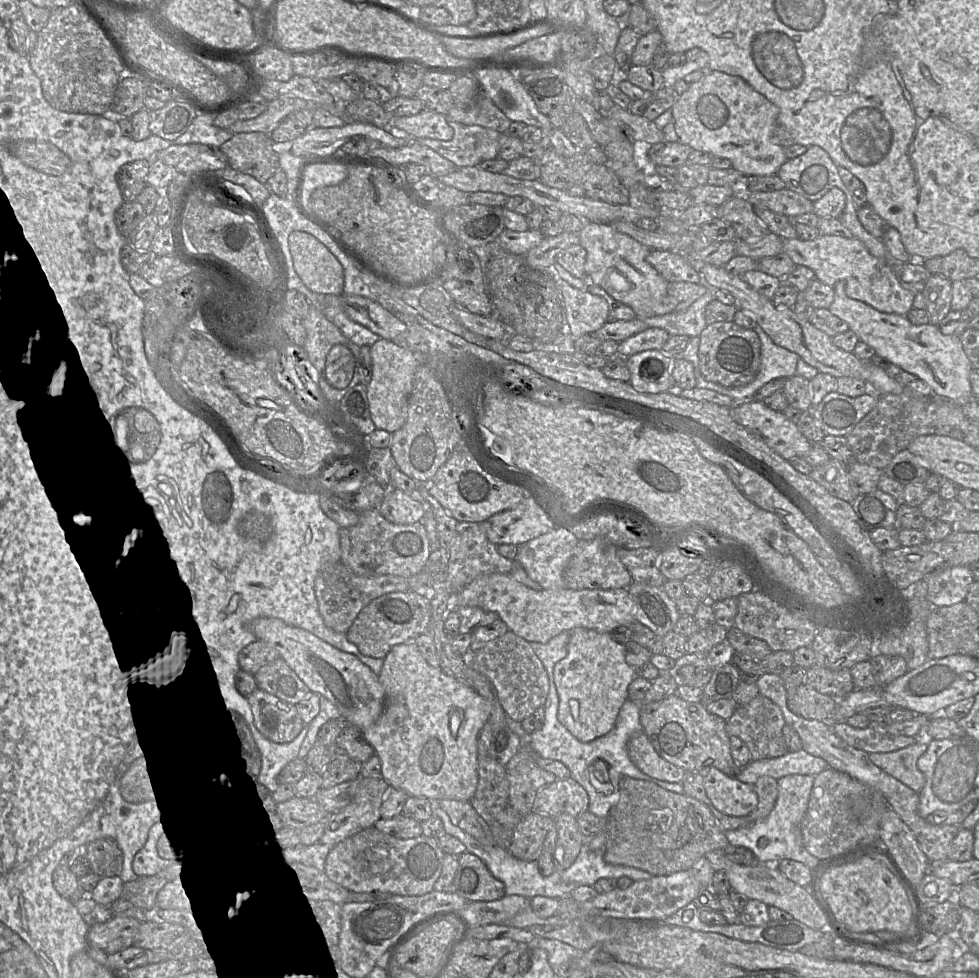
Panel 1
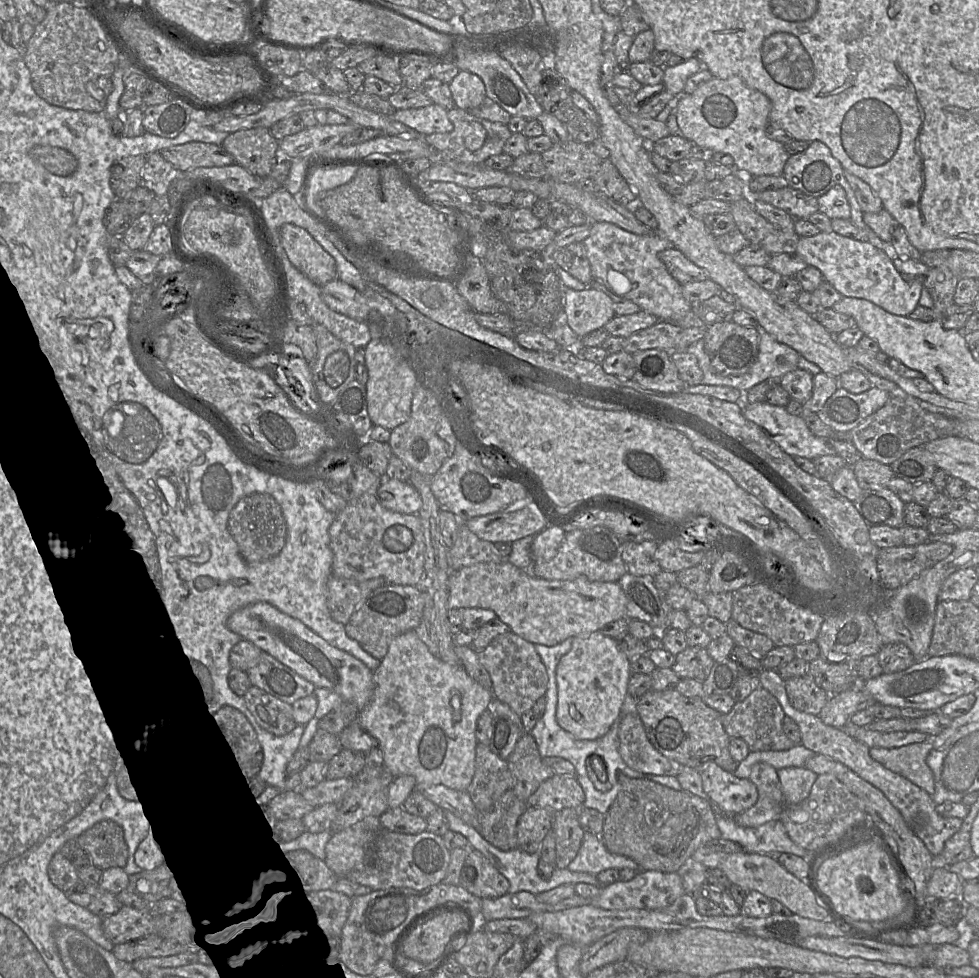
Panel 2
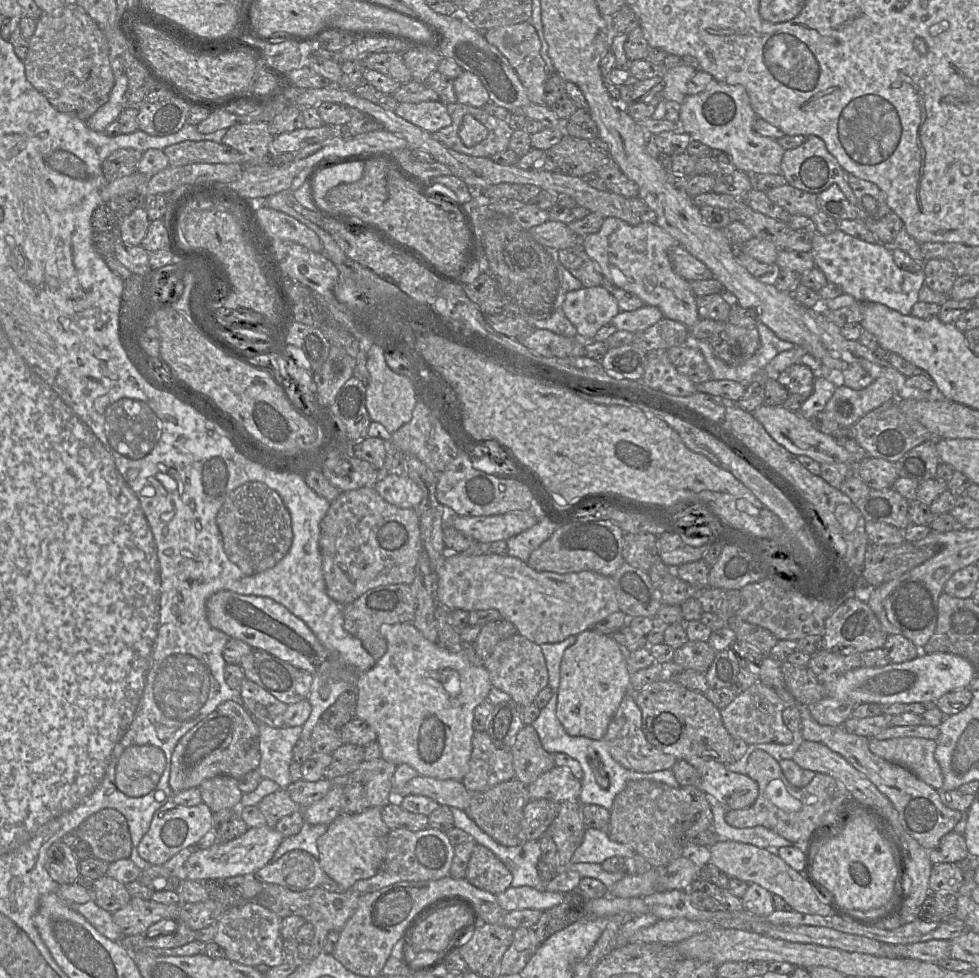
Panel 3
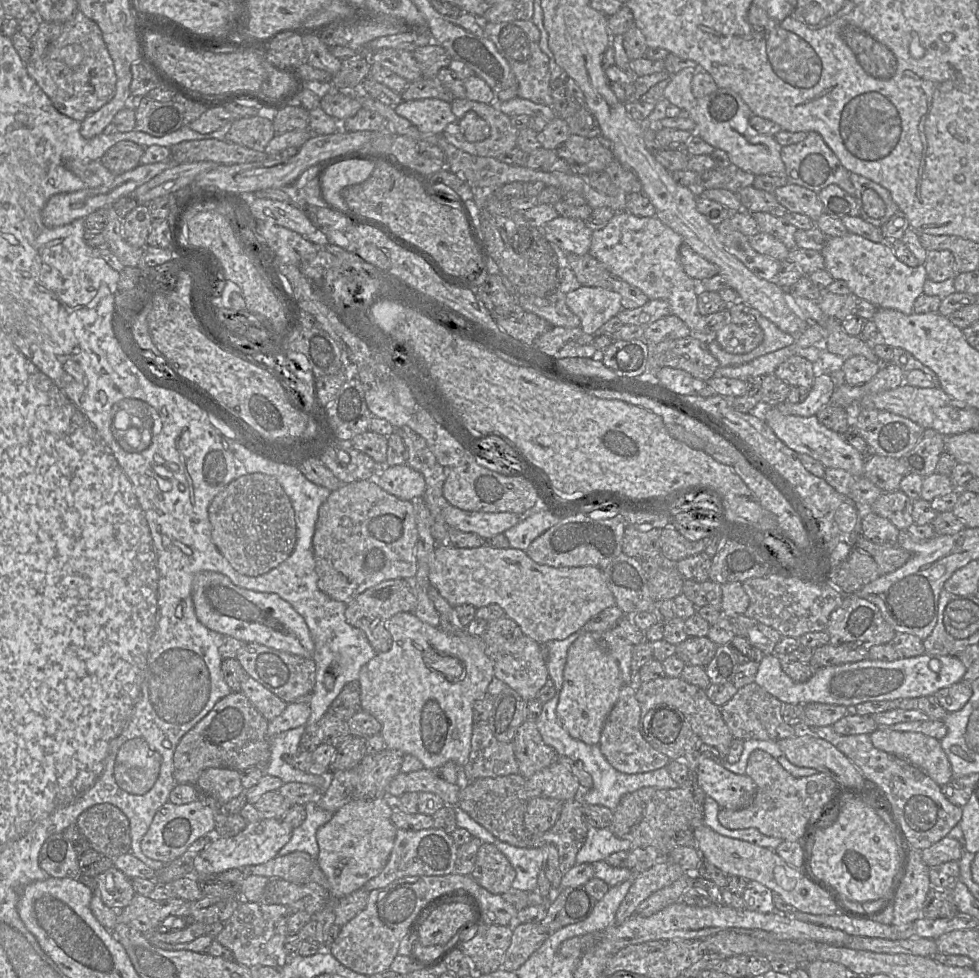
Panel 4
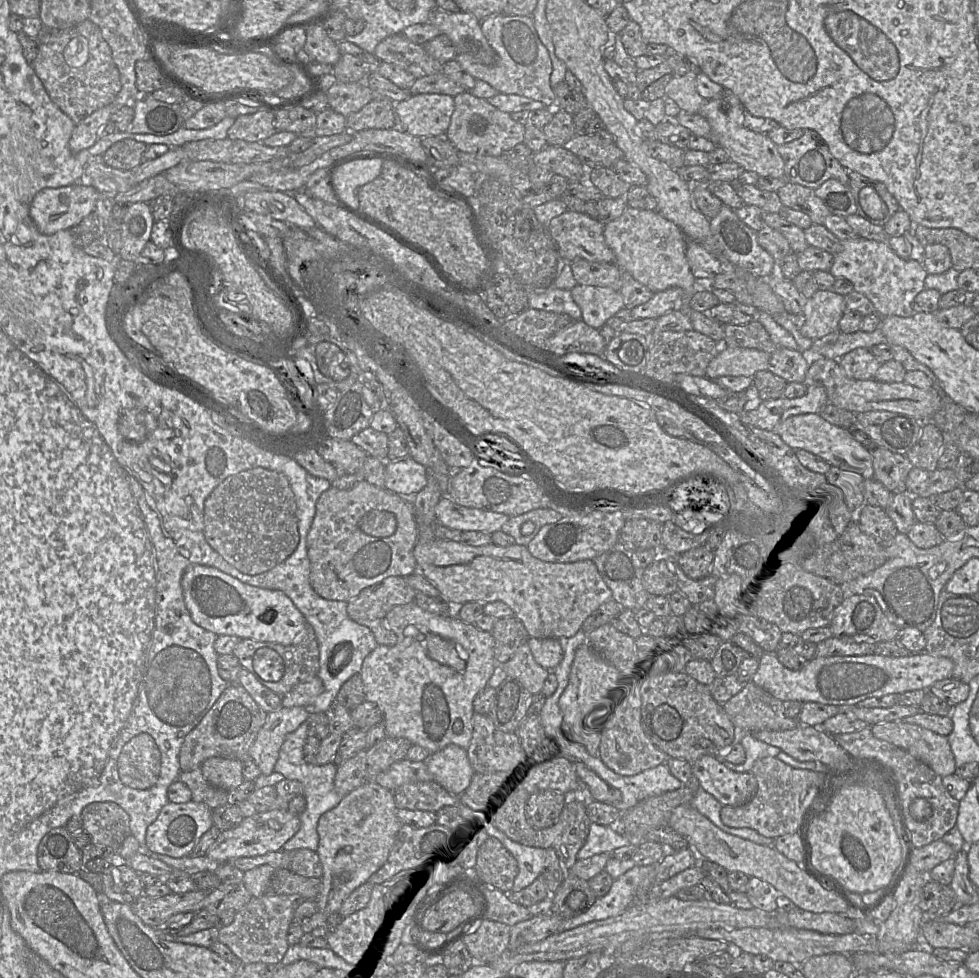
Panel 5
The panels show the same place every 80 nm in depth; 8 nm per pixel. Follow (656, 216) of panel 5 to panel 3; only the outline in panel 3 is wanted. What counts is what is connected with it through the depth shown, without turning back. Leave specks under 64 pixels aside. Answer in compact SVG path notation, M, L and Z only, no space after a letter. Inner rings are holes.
M615 217L605 218L598 232L586 235L581 240L582 249L595 262L607 282L636 295L644 304L660 309L664 317L678 321L690 329L700 320L697 297L691 289L691 282L677 275L671 265L669 251L675 244L677 241L657 223L641 222L632 226Z

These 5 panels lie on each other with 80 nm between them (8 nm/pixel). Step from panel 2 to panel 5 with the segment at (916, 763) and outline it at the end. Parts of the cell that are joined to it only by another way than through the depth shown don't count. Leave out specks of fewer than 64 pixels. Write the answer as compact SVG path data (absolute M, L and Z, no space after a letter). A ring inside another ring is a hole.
M902 721L878 723L871 730L876 738L905 750L942 778L956 771L954 755L945 736Z

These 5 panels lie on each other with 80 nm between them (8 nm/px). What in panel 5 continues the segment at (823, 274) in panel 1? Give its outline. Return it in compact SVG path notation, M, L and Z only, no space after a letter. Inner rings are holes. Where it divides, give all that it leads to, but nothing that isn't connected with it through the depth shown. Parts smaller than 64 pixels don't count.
M857 237L841 241L841 250L834 254L829 272L837 278L846 278L852 282L854 291L866 296L881 317L909 317L914 314L913 301L918 293L926 289L925 278L928 275L923 264L913 259L899 257L887 242Z

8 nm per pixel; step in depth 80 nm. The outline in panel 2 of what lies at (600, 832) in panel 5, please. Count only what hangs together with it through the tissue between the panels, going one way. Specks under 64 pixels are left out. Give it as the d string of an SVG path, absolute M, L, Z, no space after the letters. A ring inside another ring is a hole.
M586 832L576 857L567 868L573 872L585 872L593 875L610 868L646 871L639 869L637 863L631 858L610 853L601 836Z

